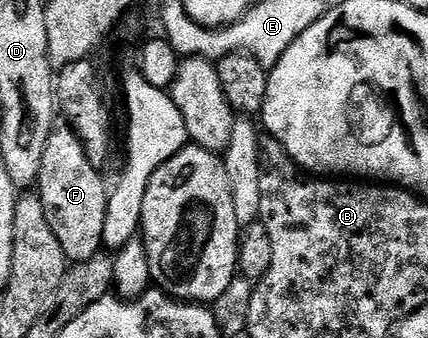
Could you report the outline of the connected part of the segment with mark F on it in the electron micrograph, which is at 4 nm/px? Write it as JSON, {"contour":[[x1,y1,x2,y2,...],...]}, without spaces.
{"contour":[[68,122,54,123,51,138,47,138,47,150,43,150,43,166,35,188,43,202,47,222,51,222,51,230,55,230,59,246,63,246,65,259,73,264,95,258,103,248,103,221,107,219,109,192,101,176,104,175,98,168,91,166,73,127]]}

